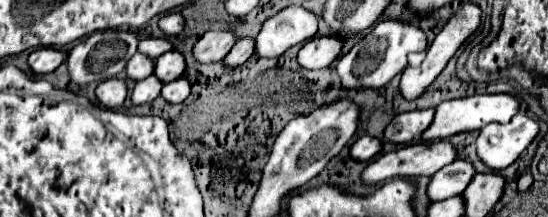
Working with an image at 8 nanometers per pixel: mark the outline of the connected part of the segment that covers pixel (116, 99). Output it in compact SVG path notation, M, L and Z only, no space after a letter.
M108 79L102 81L96 87L96 99L100 101L100 105L108 107L108 109L118 109L122 107L124 99L126 99L126 83L122 79Z

